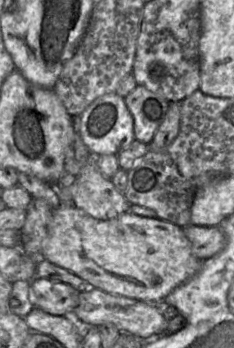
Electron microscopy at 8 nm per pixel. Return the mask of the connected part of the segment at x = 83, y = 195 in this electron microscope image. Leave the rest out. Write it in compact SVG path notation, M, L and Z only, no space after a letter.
M89 155L87 163L71 186L73 206L85 211L95 219L109 220L129 211L130 203L126 200L124 194L115 188L111 179L104 177L99 171L95 156L100 155Z

